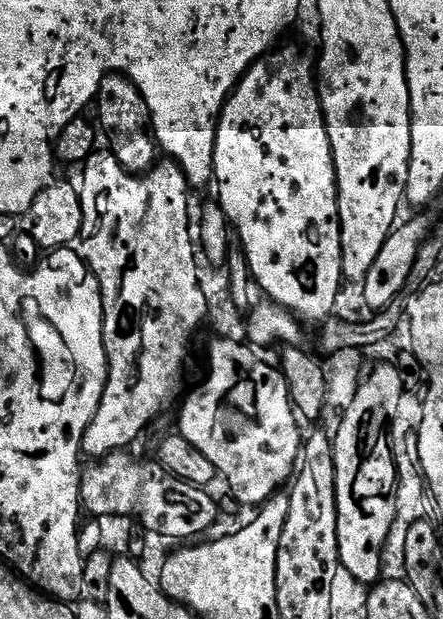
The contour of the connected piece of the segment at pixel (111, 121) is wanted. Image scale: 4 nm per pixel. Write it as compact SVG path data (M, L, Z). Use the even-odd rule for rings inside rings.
M122 73L106 75L98 90L97 101L100 107L98 123L103 132L106 130L110 134L109 150L114 152L122 168L135 173L149 171L156 163L156 140L150 132L150 110L136 84Z

